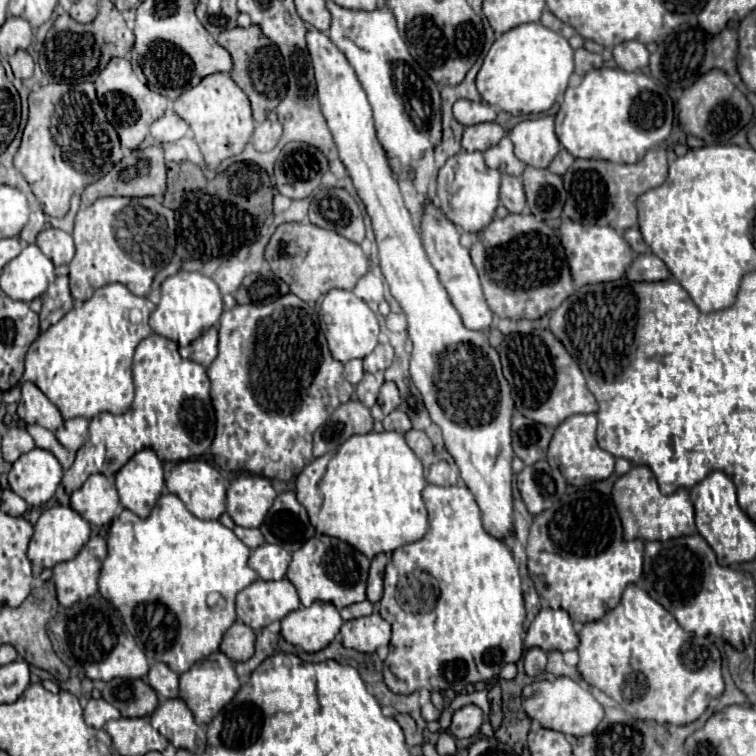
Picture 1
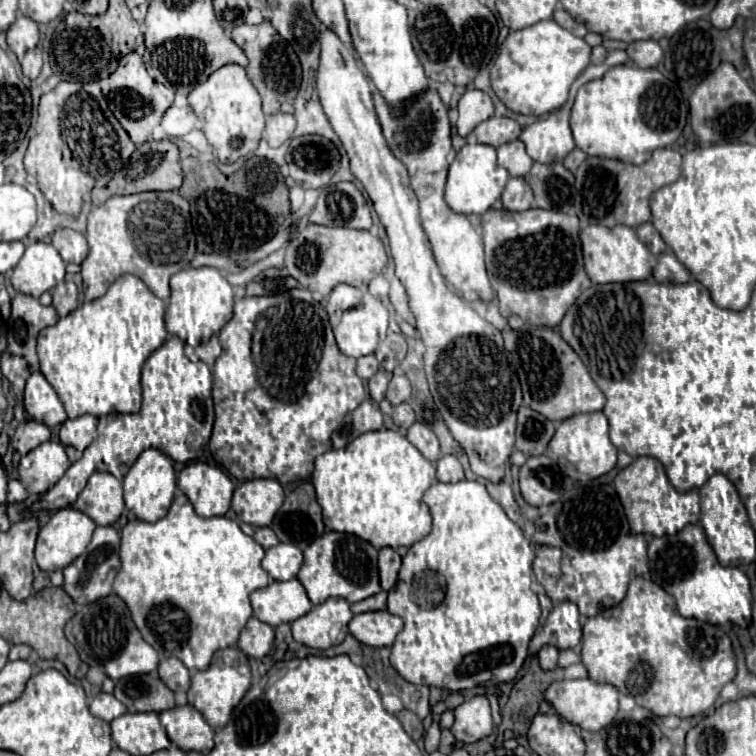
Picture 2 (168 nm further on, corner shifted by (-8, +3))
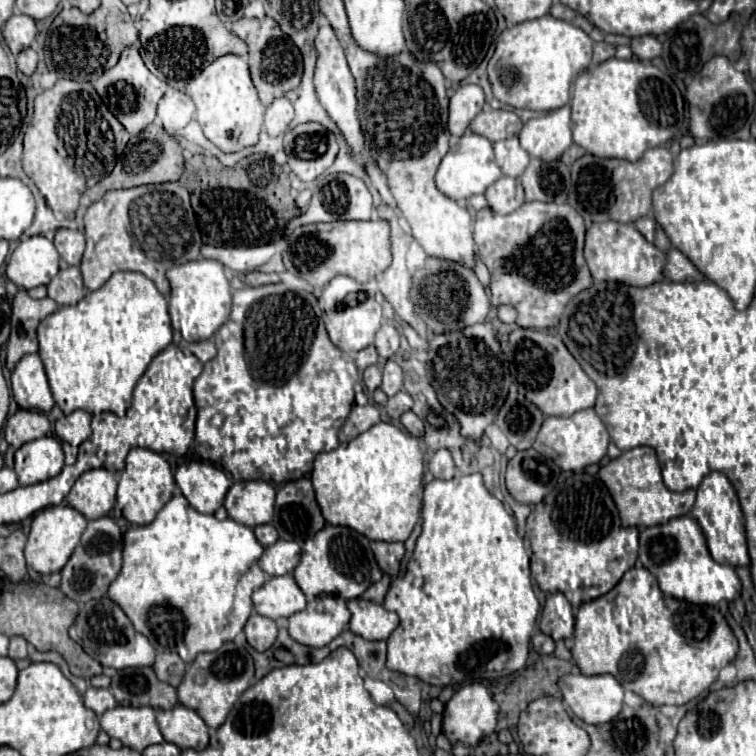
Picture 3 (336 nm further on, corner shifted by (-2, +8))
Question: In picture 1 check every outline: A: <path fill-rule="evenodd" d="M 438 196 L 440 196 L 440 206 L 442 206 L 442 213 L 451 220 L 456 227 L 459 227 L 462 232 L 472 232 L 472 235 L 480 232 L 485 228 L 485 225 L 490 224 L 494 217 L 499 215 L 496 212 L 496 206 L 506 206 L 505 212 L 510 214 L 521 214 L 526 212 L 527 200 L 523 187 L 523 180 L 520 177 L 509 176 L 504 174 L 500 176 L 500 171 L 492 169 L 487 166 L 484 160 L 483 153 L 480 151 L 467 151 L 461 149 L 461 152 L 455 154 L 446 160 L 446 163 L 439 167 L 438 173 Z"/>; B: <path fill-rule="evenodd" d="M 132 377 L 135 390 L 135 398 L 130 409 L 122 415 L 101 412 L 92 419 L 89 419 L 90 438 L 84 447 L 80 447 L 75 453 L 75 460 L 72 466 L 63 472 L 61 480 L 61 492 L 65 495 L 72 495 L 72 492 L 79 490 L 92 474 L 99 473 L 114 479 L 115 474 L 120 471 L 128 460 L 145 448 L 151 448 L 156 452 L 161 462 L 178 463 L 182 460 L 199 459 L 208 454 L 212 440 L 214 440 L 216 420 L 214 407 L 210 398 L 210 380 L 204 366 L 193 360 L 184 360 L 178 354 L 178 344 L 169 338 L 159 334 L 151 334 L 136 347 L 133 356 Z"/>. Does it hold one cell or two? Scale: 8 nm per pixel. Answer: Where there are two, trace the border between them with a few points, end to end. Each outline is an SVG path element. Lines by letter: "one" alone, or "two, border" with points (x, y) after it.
A: two, border (501, 177), (498, 189), (500, 205)
B: one

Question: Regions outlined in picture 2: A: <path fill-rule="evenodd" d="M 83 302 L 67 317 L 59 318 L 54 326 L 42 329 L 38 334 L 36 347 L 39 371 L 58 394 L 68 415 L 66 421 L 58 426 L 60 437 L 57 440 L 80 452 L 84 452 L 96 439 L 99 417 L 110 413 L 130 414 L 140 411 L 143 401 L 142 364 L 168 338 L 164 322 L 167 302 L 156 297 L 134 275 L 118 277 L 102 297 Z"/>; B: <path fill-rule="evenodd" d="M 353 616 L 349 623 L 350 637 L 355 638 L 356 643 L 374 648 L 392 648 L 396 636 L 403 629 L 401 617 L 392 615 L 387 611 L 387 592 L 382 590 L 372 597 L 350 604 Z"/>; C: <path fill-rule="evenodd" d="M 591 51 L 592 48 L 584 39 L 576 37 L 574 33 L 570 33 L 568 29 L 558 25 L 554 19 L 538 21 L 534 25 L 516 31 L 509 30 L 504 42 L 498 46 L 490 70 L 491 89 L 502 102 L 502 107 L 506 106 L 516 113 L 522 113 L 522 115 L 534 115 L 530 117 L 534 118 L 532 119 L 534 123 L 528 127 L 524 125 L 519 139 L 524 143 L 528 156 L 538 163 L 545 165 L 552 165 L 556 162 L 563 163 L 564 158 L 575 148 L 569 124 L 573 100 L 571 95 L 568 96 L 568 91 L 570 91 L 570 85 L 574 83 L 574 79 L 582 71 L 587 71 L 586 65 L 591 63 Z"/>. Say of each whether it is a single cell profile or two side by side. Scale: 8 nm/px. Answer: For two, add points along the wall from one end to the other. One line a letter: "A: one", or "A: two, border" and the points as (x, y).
A: two, border (68, 418), (74, 418), (87, 413), (93, 414), (98, 418)
B: two, border (386, 610), (369, 610), (353, 614)
C: two, border (570, 97), (562, 106), (539, 115), (534, 119)

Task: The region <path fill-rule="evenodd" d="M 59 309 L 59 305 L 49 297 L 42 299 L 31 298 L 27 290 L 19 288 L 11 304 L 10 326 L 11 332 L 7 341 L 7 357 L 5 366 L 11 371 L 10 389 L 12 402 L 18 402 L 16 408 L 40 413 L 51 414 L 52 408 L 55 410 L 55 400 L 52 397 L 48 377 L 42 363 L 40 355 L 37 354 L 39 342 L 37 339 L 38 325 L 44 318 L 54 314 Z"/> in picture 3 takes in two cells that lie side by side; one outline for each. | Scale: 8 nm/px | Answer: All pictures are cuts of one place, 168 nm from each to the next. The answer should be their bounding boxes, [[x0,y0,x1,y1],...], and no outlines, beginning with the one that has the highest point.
[[5,289,58,371],[10,354,55,414]]

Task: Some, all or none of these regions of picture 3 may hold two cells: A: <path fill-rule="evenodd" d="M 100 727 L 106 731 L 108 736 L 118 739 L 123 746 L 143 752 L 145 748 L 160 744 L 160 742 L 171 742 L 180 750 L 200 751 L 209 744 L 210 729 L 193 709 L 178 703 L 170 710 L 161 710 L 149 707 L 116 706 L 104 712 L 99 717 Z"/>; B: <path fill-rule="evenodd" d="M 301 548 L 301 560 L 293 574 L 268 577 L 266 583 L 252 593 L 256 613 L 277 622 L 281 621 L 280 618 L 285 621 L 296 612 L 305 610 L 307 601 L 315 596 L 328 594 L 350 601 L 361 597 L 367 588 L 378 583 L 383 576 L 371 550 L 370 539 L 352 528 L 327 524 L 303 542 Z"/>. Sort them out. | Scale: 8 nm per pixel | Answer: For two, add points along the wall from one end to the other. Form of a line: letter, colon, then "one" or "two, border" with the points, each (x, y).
A: two, border (155, 709), (155, 720), (164, 740)
B: two, border (293, 574), (293, 578), (307, 600)

